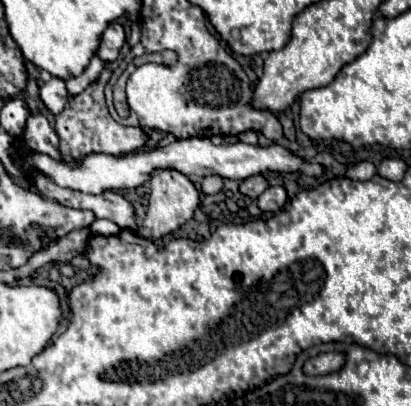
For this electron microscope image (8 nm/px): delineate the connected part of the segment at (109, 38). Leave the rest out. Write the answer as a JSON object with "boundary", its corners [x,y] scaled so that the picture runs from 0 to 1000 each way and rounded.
{"boundary":[[[277,52],[273,62],[263,62],[263,71],[248,86],[238,140],[248,150],[277,150],[297,121],[297,111],[302,111],[302,71],[292,57]]]}

